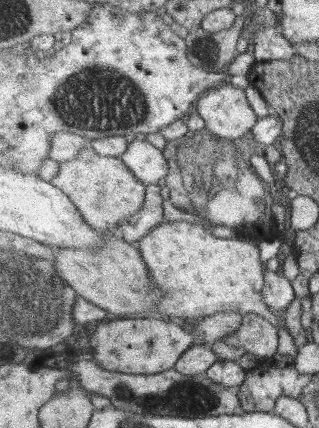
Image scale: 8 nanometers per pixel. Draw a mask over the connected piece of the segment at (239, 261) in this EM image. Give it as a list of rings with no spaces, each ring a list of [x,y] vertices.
[[[188,221],[162,223],[154,228],[146,237],[136,242],[144,263],[149,265],[153,284],[163,291],[162,301],[157,307],[156,316],[171,320],[193,322],[218,313],[241,313],[244,317],[249,314],[267,315],[271,317],[270,306],[264,301],[263,289],[266,285],[265,263],[260,257],[258,244],[246,242],[238,238],[220,239],[225,237],[214,235],[200,224]]]

